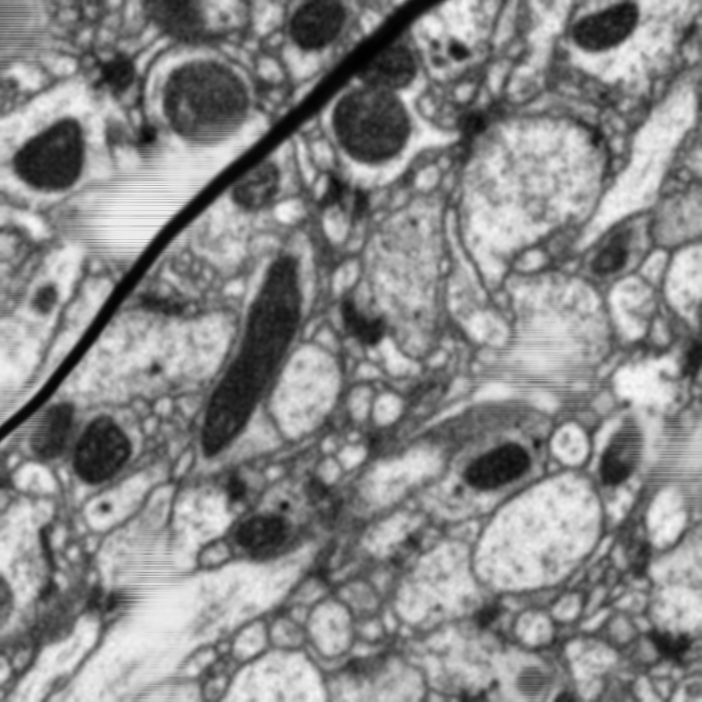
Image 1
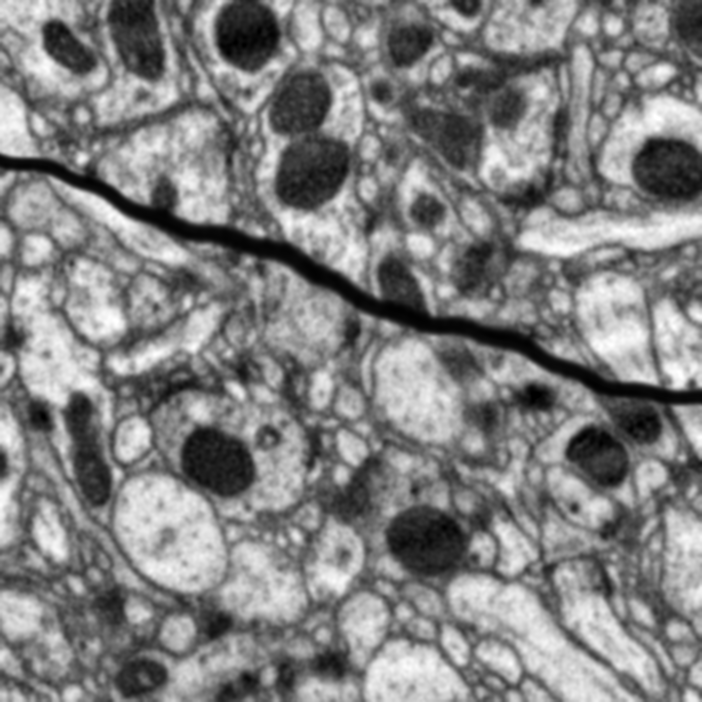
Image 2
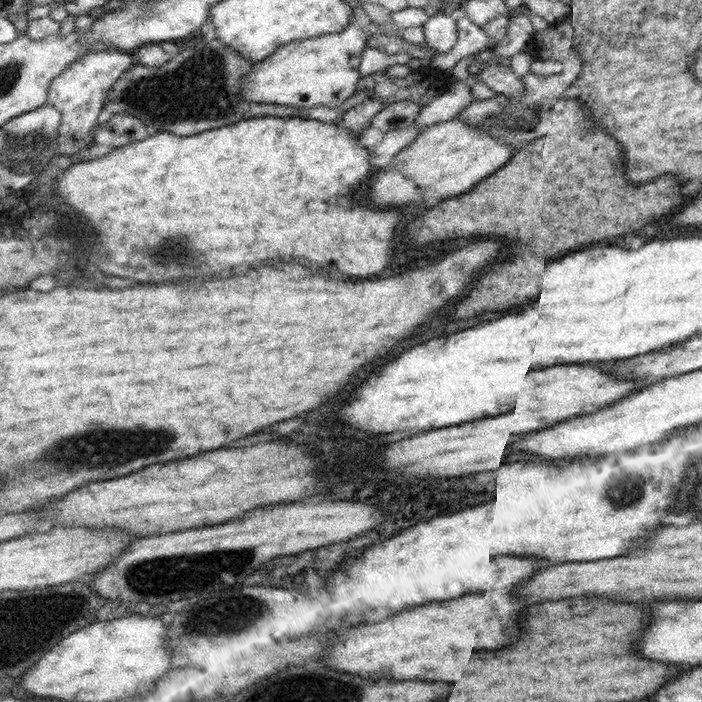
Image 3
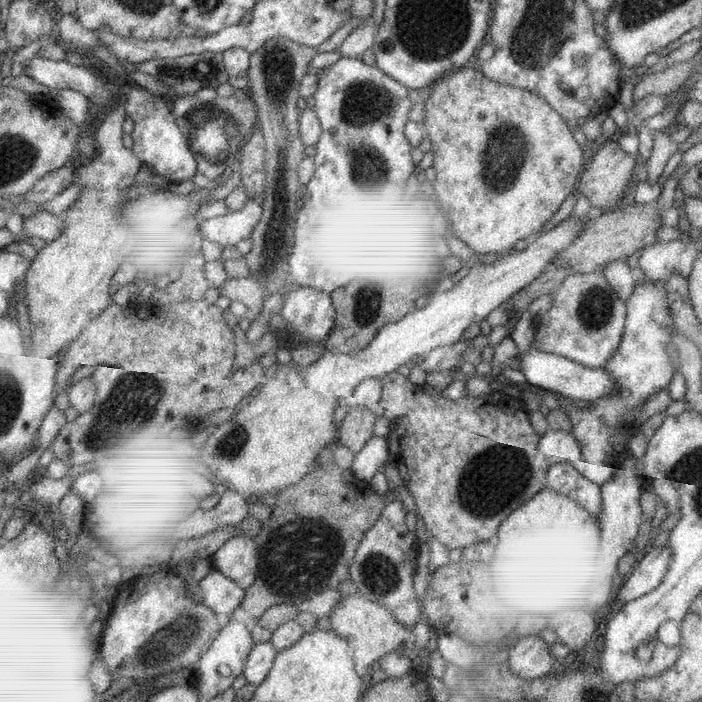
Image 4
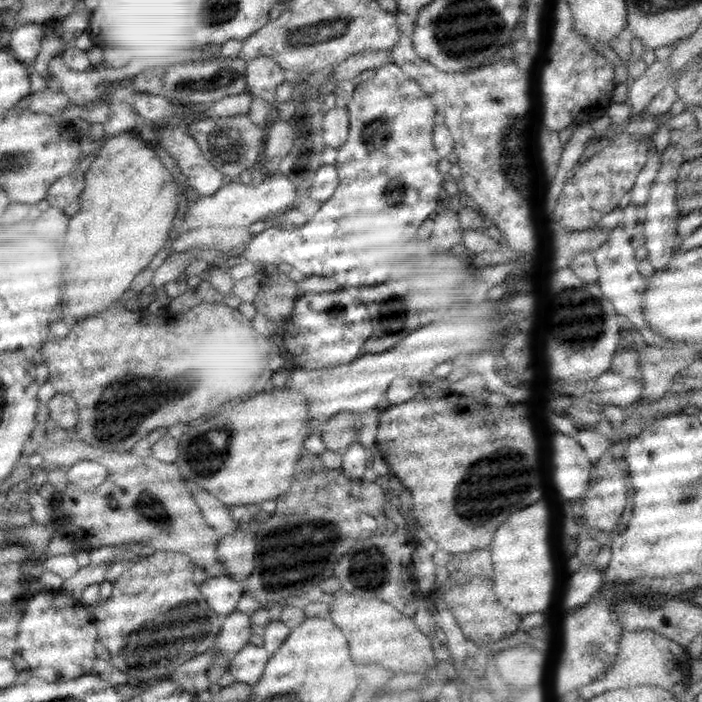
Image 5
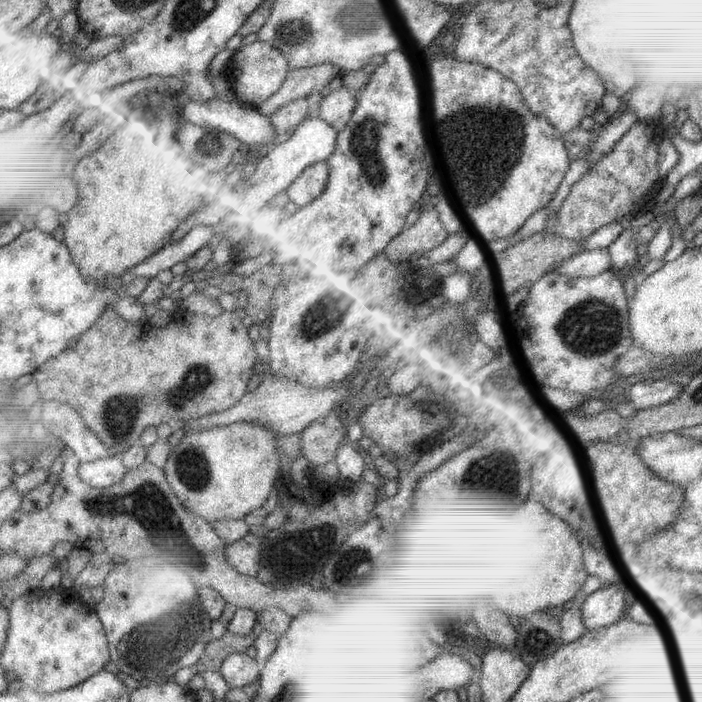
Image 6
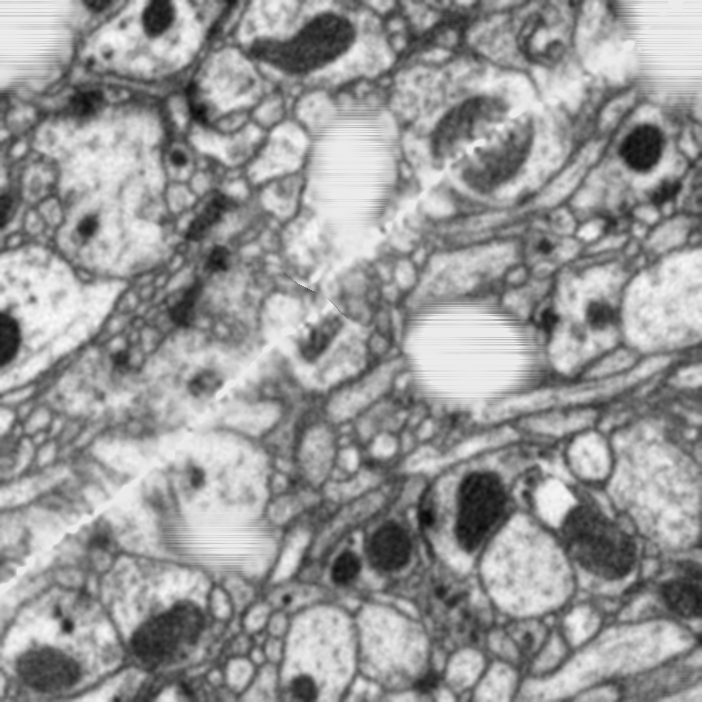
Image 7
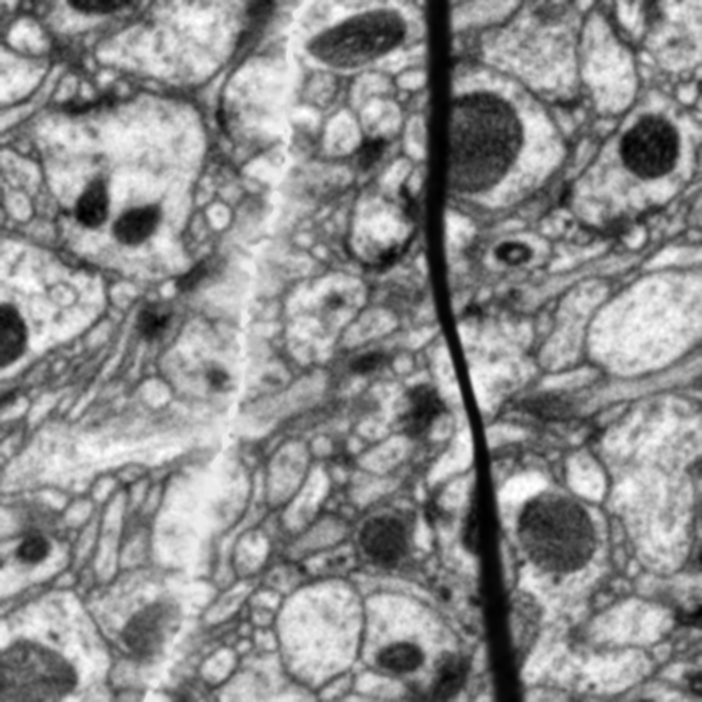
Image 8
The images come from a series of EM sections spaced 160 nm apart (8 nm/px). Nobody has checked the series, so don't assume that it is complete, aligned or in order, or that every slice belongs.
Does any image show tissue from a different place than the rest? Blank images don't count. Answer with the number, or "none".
3

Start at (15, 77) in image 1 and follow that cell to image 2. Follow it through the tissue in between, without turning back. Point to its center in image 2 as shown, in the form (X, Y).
(657, 77)

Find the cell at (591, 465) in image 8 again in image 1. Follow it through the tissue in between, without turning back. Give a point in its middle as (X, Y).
(569, 444)

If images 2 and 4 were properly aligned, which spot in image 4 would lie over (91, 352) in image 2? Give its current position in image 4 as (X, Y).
(599, 366)

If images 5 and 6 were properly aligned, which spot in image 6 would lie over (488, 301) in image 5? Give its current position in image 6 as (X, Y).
(471, 288)

